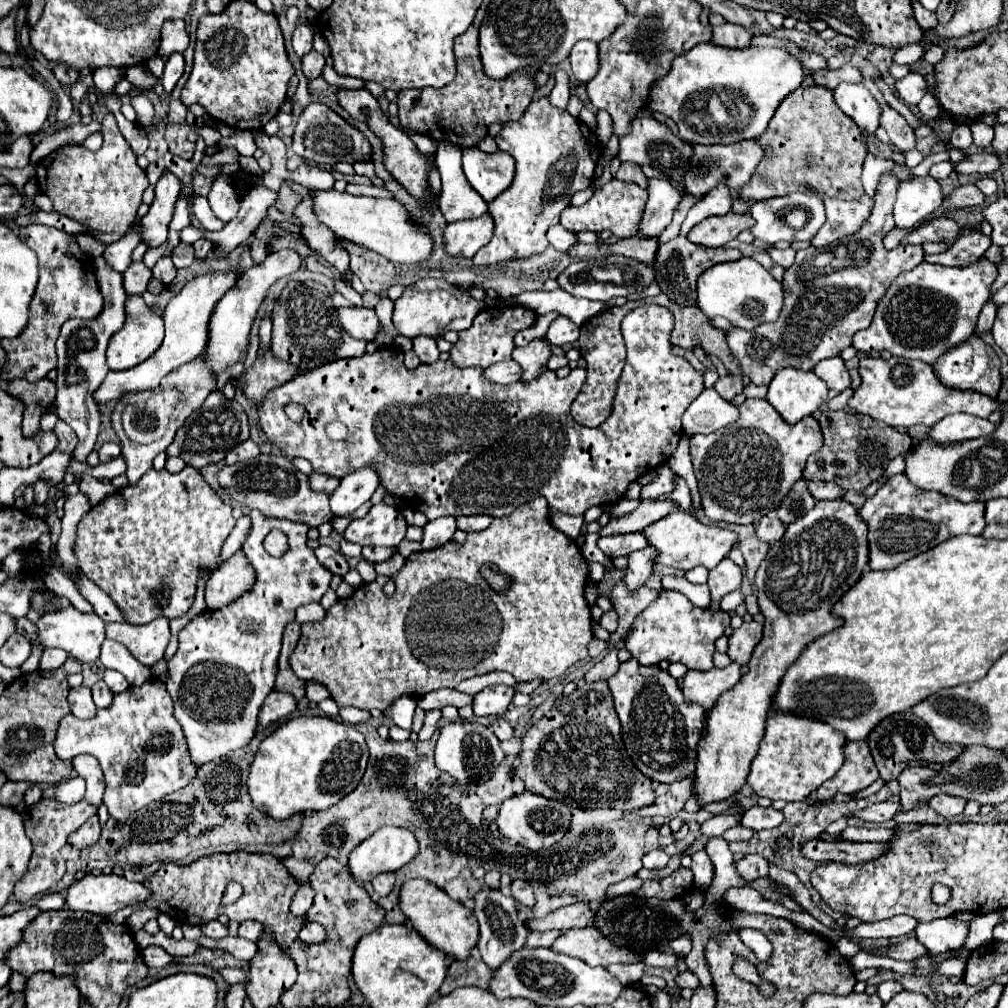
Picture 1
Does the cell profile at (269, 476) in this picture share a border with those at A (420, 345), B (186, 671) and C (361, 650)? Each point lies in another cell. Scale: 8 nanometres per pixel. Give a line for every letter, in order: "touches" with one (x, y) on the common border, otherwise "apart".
A: apart
B: touches (279, 518)
C: apart

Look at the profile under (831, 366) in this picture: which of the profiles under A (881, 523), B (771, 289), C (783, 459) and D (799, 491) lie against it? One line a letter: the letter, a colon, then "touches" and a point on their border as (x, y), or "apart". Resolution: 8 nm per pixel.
A: apart
B: apart
C: apart
D: apart

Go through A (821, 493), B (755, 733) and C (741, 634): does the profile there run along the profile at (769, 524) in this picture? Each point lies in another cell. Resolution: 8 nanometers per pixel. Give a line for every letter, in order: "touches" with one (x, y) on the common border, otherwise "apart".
A: apart
B: touches (780, 538)
C: apart

